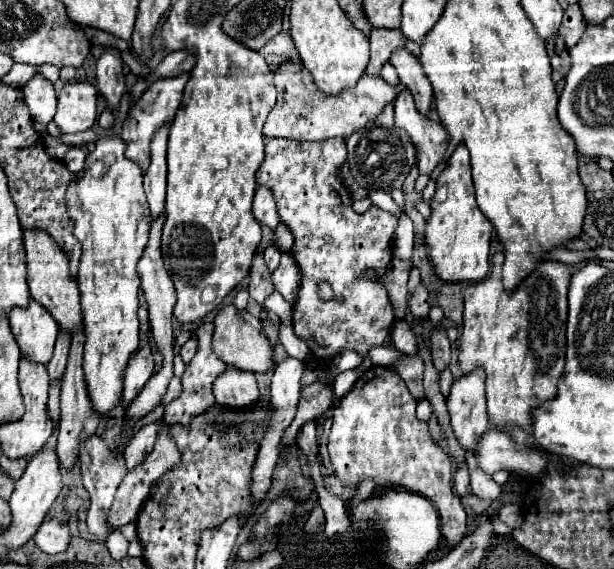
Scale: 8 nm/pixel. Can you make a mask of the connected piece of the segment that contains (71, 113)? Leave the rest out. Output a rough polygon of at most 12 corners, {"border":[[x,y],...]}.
{"border":[[68,82],[58,96],[54,122],[64,134],[92,128],[96,88]]}

